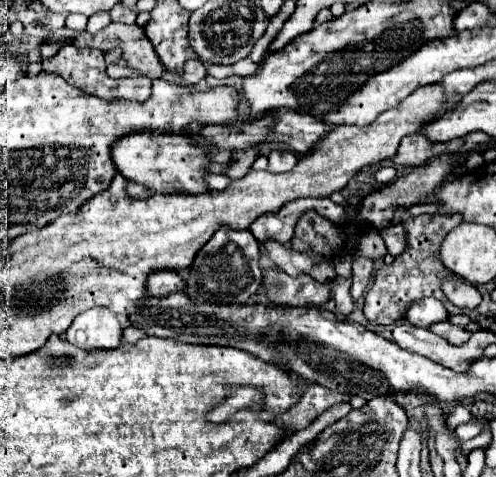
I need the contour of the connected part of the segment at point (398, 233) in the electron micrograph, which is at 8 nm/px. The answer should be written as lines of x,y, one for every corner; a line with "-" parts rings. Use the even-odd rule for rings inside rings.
390,225
390,227
382,229
380,235
382,235
382,239
384,239
390,255
396,257
396,255
404,253
404,249
406,249
408,243
406,243
406,229
402,225

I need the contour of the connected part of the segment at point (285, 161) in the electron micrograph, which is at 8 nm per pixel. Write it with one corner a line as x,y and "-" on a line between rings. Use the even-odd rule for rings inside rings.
272,151
268,159
270,159
270,165
268,165
270,173
286,173
294,169
294,165
298,163
296,155
290,151

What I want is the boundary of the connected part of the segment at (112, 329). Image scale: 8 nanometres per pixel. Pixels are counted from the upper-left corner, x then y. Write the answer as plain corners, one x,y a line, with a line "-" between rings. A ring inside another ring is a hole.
94,307
80,313
72,321
64,337
84,351
114,349
122,343
122,323
112,311
104,307

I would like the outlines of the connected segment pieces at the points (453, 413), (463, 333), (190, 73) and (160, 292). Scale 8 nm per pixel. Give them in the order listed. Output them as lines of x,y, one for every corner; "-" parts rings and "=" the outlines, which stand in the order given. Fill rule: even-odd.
456,405
456,407
452,407
450,411
448,411
448,425
454,429
456,425
460,425
460,423
466,423
468,419
470,419
472,415
470,415
470,411
464,407
464,405
=
450,321
434,323
434,327
428,327
428,331
434,331
438,337
442,337
442,339
446,339
448,343
454,343
454,345
466,343
466,341
470,339
470,335
472,335
472,333
468,333
466,329
452,325
=
188,61
186,63
184,75
182,75
186,85
194,85
194,83
202,81
204,77
208,77
208,71
206,71
206,65
202,61
=
158,271
158,275
150,275
150,279
146,279
146,291
156,297
164,297
184,287
186,281
176,271

